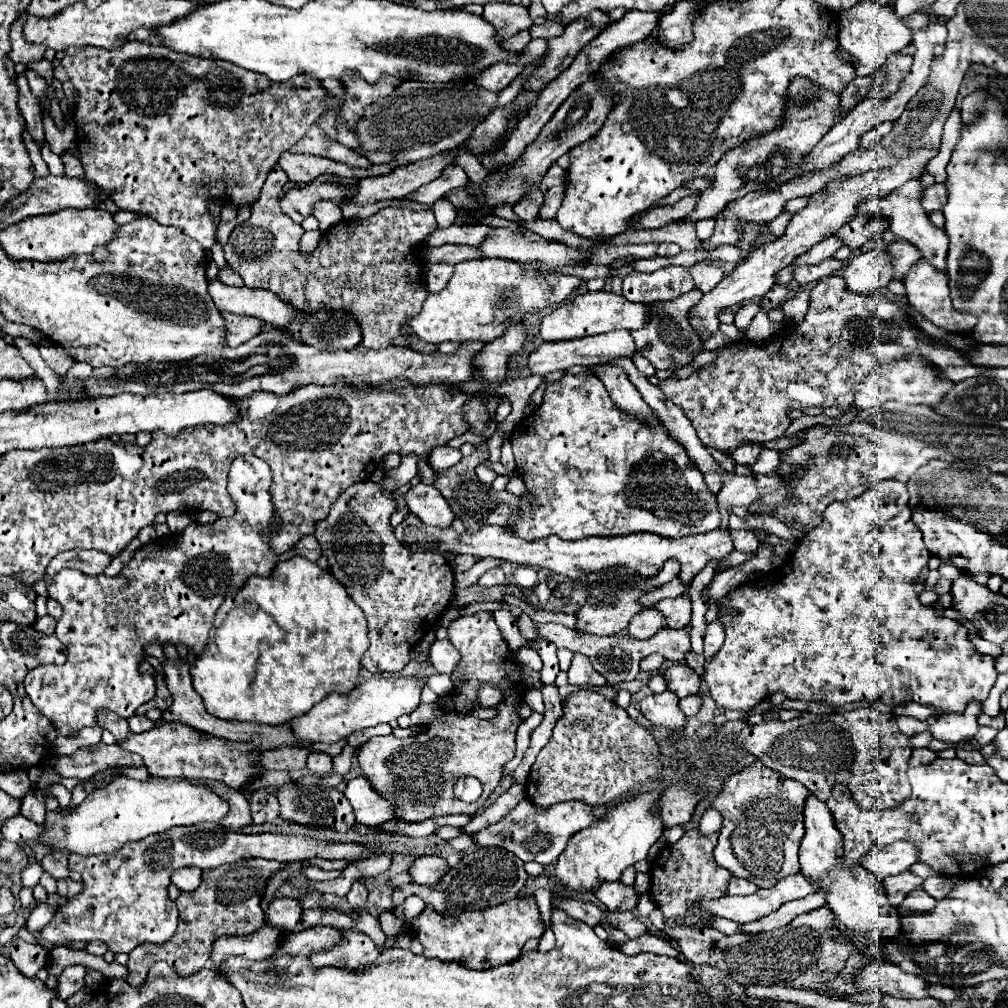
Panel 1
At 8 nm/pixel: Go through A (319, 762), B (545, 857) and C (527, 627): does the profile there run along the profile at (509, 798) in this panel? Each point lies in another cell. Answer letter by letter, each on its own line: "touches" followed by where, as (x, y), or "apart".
A: apart
B: touches (502, 817)
C: apart

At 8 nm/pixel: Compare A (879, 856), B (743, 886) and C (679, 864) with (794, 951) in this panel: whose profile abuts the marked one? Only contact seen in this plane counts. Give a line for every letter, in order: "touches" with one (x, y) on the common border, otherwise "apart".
A: apart
B: apart
C: touches (661, 913)

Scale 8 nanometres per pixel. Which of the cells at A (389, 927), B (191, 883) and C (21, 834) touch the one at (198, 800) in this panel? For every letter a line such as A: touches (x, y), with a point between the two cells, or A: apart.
A: apart
B: apart
C: touches (40, 833)

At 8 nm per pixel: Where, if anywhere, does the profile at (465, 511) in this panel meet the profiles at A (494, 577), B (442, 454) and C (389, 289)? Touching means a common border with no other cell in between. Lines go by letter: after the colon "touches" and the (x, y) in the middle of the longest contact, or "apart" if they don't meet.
A: apart
B: touches (454, 463)
C: apart

